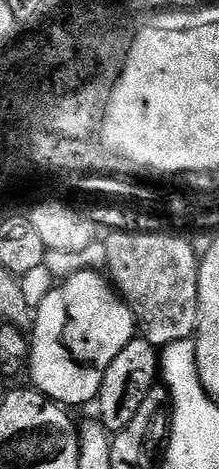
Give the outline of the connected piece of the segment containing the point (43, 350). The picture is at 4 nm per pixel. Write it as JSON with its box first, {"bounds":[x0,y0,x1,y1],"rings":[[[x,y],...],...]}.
{"bounds":[27,269,137,407],"rings":[[[83,269],[63,278],[34,309],[27,368],[32,373],[31,384],[65,407],[95,402],[100,396],[106,367],[114,363],[114,355],[137,333],[130,307],[103,272]]]}

